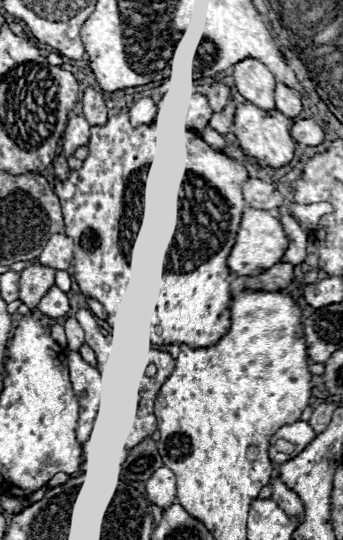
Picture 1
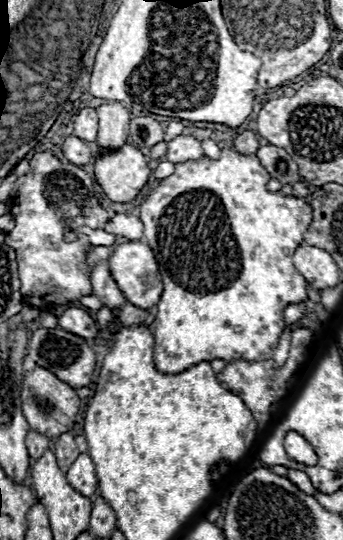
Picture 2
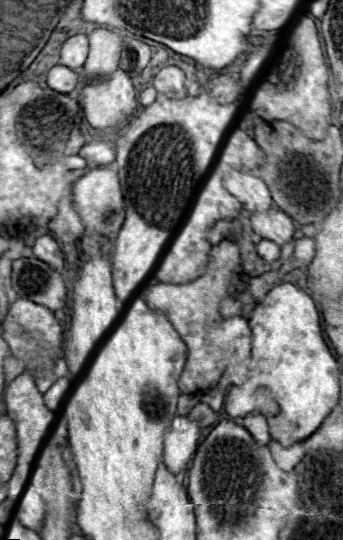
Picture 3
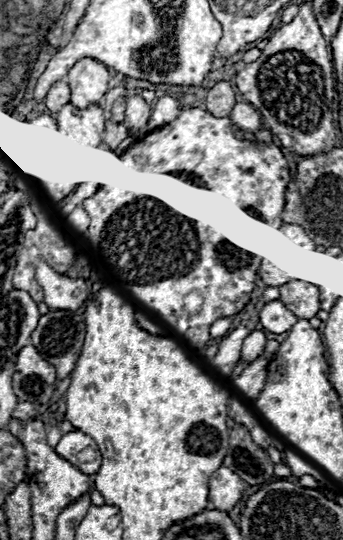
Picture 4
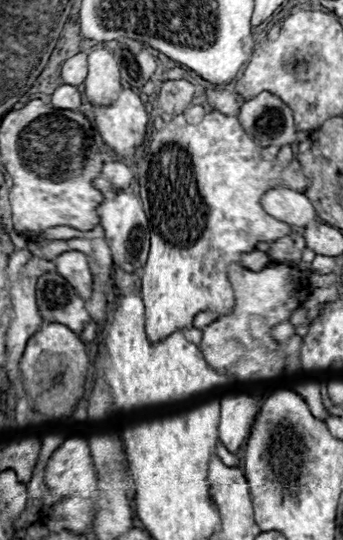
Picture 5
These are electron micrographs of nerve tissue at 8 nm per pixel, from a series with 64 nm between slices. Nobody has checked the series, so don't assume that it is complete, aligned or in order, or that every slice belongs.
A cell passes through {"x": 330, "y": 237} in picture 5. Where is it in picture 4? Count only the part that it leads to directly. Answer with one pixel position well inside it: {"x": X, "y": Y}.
{"x": 301, "y": 296}

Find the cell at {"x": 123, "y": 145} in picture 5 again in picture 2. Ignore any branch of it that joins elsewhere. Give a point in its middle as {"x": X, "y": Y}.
{"x": 123, "y": 174}

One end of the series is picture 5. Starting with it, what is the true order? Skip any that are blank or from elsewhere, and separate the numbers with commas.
5, 3, 2, 1, 4

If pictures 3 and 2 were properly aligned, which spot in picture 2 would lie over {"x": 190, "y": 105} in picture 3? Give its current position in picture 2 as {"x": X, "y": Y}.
{"x": 212, "y": 168}

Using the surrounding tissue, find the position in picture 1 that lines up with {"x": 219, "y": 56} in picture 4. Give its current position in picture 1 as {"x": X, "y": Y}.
{"x": 86, "y": 56}

